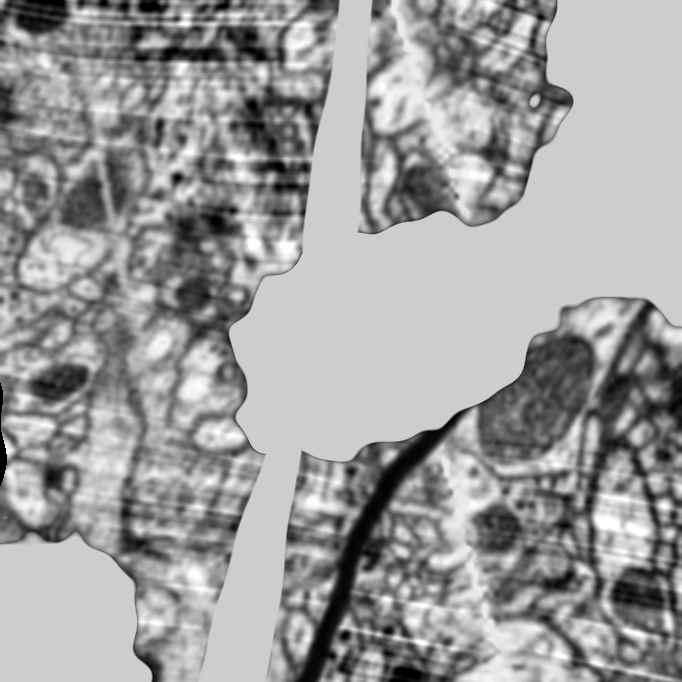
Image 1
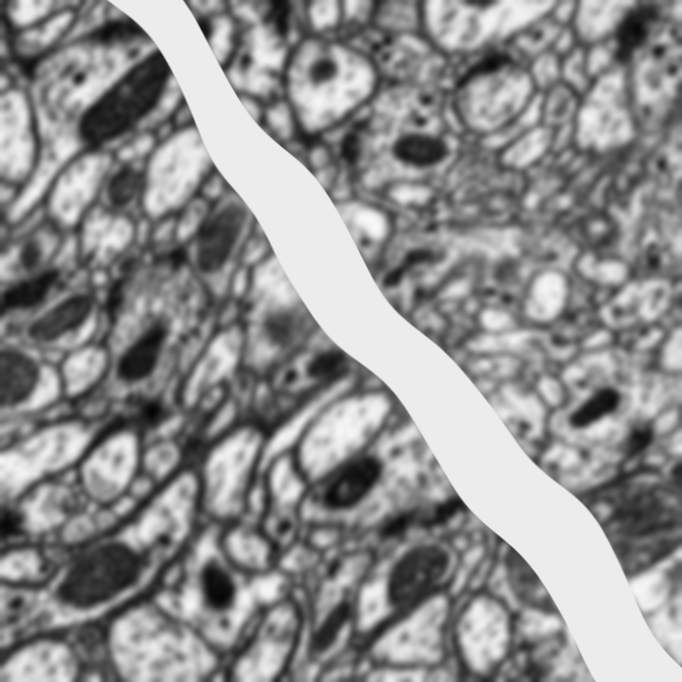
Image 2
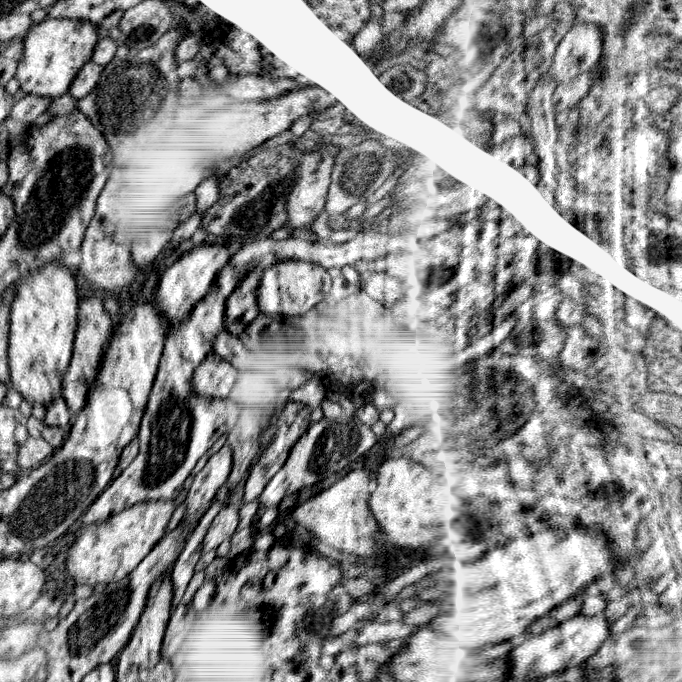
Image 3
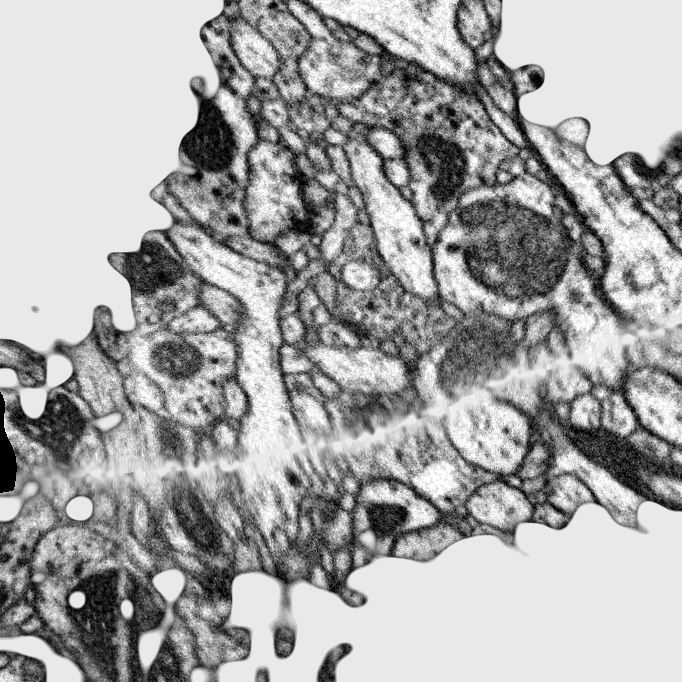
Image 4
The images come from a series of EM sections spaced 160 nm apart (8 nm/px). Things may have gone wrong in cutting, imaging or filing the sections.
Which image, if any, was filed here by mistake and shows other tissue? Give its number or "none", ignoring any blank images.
none

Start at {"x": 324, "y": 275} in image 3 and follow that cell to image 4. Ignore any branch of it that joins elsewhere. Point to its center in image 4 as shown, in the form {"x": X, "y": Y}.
{"x": 490, "y": 437}

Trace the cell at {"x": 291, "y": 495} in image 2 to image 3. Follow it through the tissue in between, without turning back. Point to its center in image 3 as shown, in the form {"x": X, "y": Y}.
{"x": 242, "y": 308}

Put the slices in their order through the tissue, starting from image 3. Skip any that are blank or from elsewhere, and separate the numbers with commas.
3, 2, 1, 4

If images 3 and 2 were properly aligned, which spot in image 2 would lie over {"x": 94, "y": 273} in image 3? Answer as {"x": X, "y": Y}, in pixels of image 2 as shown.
{"x": 173, "y": 410}

